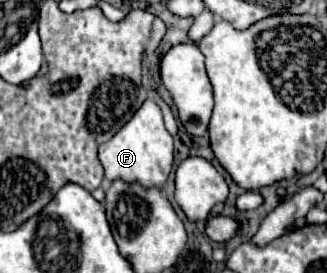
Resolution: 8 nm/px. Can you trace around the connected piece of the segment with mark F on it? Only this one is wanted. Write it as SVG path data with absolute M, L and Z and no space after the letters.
M146 99L144 105L134 113L134 117L110 141L100 145L100 161L110 181L138 181L144 187L162 187L162 183L172 171L172 153L172 135L166 131L162 111L152 99Z

